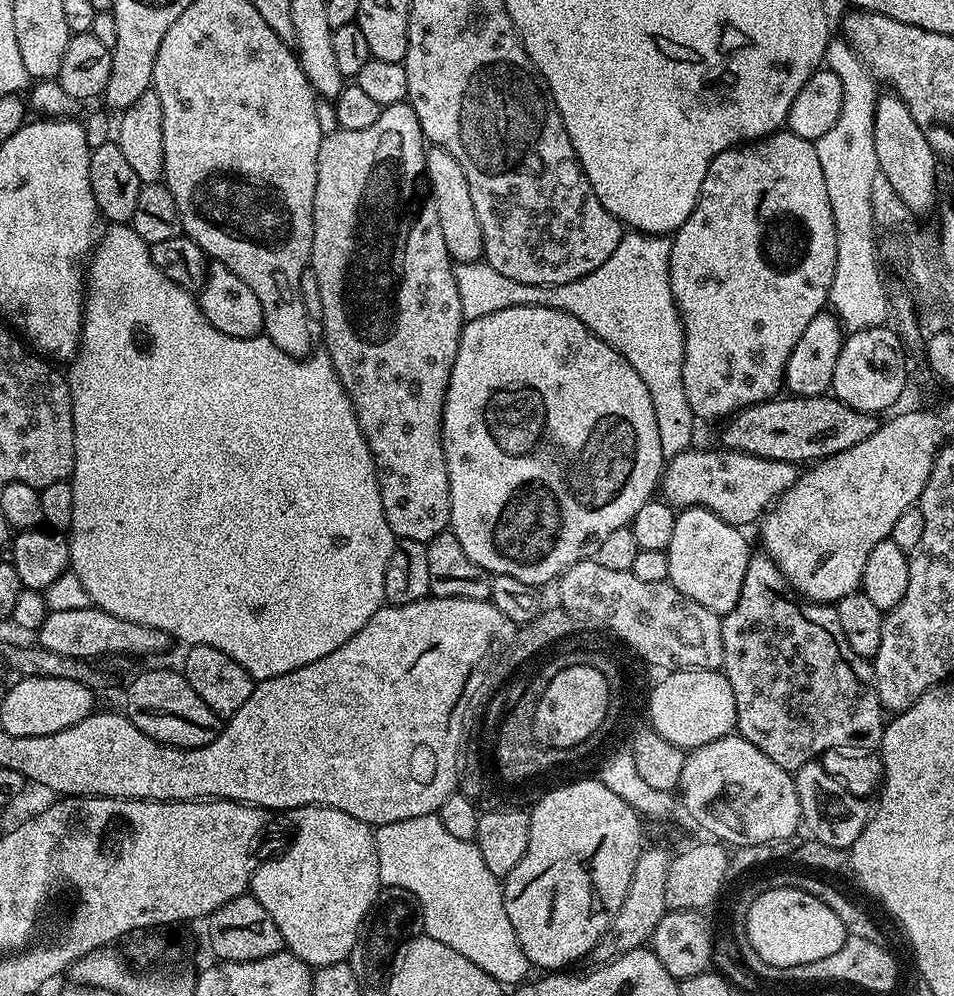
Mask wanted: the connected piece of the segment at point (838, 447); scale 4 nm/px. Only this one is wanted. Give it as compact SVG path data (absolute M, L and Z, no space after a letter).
M788 394L785 397L785 400L773 398L761 404L752 404L749 408L741 408L736 415L727 417L722 424L724 429L720 432L719 443L728 450L749 452L755 456L767 456L770 460L785 460L788 464L800 466L803 460L825 460L842 450L850 450L850 446L866 442L866 438L870 438L870 434L874 434L878 427L877 417L873 413L854 410L831 394Z

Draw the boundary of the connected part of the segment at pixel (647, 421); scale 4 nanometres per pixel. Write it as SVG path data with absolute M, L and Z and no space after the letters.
M514 306L510 310L494 310L486 318L474 318L465 323L460 332L458 354L450 370L450 382L444 399L442 430L444 457L450 482L450 510L452 522L450 531L458 538L466 558L482 566L492 576L509 576L533 586L551 585L570 566L580 560L595 557L598 546L613 530L631 525L634 514L641 506L653 499L655 490L662 480L666 458L662 454L662 442L658 442L658 418L654 418L654 402L646 382L602 338L598 338L578 318L557 308L542 306Z

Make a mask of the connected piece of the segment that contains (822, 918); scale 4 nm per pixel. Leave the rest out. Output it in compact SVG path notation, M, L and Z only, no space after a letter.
M772 888L755 898L746 918L746 930L762 962L774 967L802 966L834 954L850 932L842 918L814 894L797 888Z

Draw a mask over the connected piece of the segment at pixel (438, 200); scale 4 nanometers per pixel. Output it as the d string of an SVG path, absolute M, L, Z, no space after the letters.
M429 147L424 157L424 170L434 210L438 210L438 226L442 226L442 239L446 241L446 250L452 255L453 261L465 264L481 259L484 255L482 222L478 222L478 213L474 211L474 201L470 198L470 186L466 186L466 174L462 174L458 158L454 158L454 154L444 148Z

